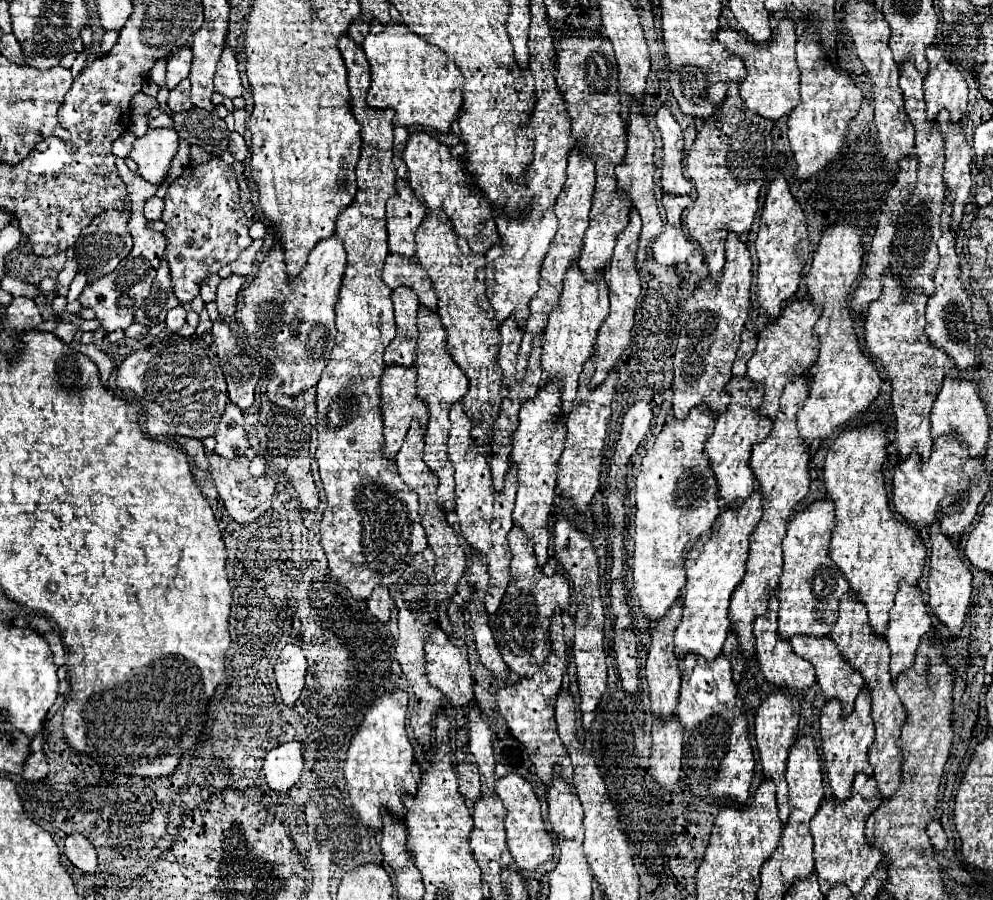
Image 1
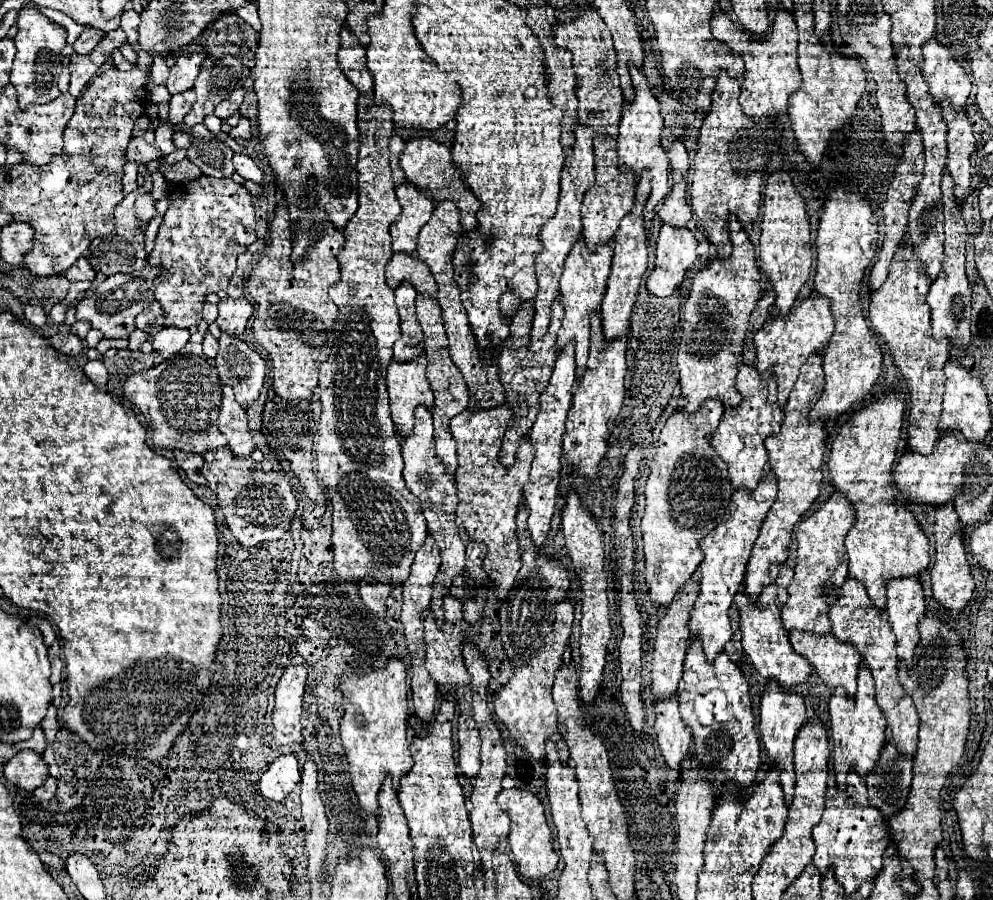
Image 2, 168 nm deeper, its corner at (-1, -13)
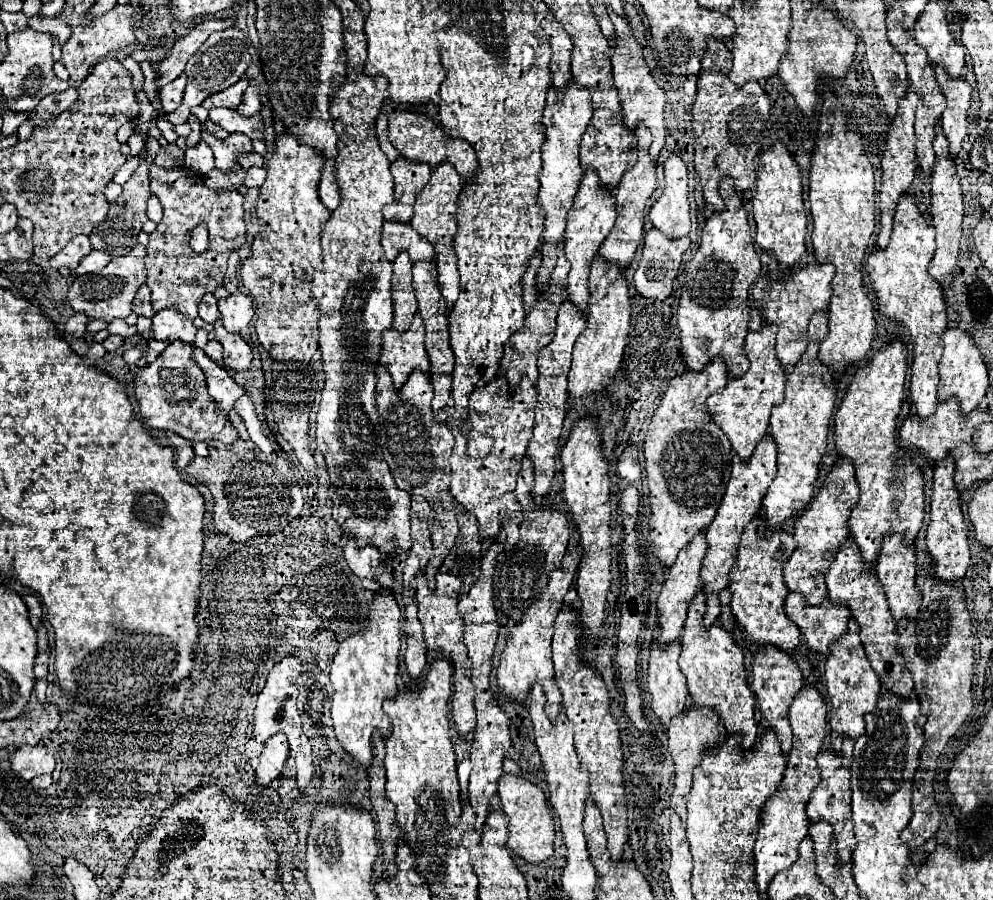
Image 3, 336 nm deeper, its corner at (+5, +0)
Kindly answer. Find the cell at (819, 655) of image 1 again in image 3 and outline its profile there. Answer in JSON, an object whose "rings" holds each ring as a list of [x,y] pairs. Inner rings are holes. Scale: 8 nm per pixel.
{"rings":[[[789,592],[785,598],[785,612],[791,622],[799,626],[799,630],[805,634],[807,644],[811,650],[827,654],[831,640],[839,638],[847,630],[849,622],[849,610],[845,604],[831,604],[827,606],[815,606],[809,604],[801,594]]]}

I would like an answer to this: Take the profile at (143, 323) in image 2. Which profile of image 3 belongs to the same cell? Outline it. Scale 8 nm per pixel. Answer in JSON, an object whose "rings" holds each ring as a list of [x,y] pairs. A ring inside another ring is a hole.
{"rings":[[[143,284],[135,298],[133,298],[133,312],[139,314],[139,316],[147,316],[147,318],[153,318],[153,308],[151,308],[151,292],[149,292],[149,286]]]}

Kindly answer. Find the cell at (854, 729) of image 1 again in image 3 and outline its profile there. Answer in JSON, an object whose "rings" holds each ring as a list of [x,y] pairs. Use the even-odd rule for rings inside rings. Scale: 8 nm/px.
{"rings":[[[849,618],[849,630],[829,646],[825,682],[827,682],[827,694],[831,696],[831,728],[837,730],[839,734],[847,734],[853,740],[857,740],[861,734],[865,734],[863,716],[877,704],[881,682],[865,656],[855,618]]]}

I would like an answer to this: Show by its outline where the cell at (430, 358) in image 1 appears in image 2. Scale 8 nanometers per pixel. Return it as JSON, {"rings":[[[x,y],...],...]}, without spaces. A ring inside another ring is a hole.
{"rings":[[[417,295],[417,319],[423,327],[425,355],[429,359],[429,363],[427,363],[427,381],[431,385],[433,393],[435,393],[435,405],[431,409],[433,425],[435,425],[435,453],[441,459],[441,463],[445,465],[447,475],[455,477],[457,457],[455,457],[455,439],[449,433],[449,421],[451,421],[451,417],[455,417],[455,415],[459,415],[467,409],[469,393],[467,393],[467,385],[465,385],[465,379],[463,379],[461,371],[455,367],[455,363],[449,357],[449,341],[445,337],[439,303],[435,299],[423,299],[423,295]]]}

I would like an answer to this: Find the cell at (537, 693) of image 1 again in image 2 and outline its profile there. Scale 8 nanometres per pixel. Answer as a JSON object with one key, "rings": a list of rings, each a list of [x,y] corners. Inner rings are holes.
{"rings":[[[571,601],[557,603],[555,605],[555,621],[553,621],[551,633],[547,635],[547,643],[531,659],[531,663],[515,669],[509,683],[495,695],[495,701],[493,701],[493,711],[499,717],[499,721],[509,729],[509,733],[513,735],[517,745],[527,749],[541,765],[547,765],[545,743],[561,741],[561,737],[553,739],[553,735],[559,735],[559,731],[557,731],[557,711],[555,711],[555,703],[551,697],[551,687],[555,681],[555,673],[563,665],[563,653],[569,643],[571,623],[573,623],[573,603]]]}

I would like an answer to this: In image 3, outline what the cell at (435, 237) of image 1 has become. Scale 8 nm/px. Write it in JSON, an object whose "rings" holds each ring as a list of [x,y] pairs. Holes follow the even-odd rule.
{"rings":[[[449,162],[439,164],[427,186],[417,194],[415,200],[415,214],[411,218],[411,226],[425,236],[433,248],[435,248],[435,262],[437,262],[437,270],[439,270],[439,286],[441,286],[441,294],[447,300],[449,310],[453,308],[457,296],[459,296],[459,272],[457,272],[457,254],[453,248],[453,238],[457,234],[457,220],[455,220],[455,206],[459,206],[459,194],[461,194],[461,176],[457,174],[455,166]]]}

